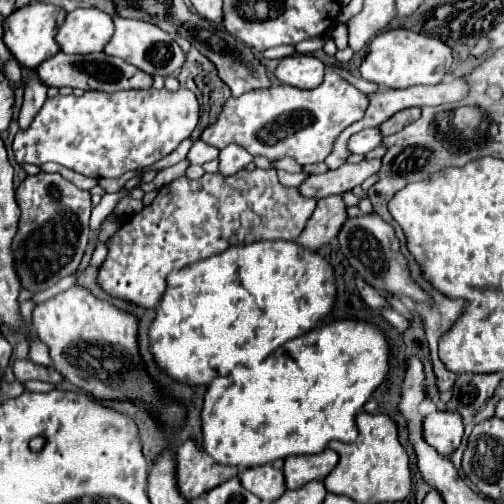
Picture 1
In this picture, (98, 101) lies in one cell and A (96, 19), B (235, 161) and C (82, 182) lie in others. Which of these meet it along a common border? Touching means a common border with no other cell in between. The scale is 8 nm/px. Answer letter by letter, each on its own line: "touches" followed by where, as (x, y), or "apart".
A: apart
B: apart
C: touches (87, 176)

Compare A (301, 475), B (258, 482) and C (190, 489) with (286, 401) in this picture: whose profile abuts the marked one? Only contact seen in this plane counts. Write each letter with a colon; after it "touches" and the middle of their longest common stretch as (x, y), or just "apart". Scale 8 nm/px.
A: touches (306, 454)
B: touches (255, 466)
C: touches (216, 459)

